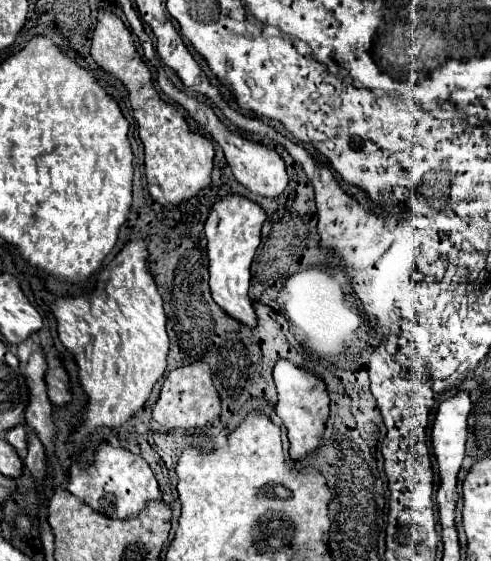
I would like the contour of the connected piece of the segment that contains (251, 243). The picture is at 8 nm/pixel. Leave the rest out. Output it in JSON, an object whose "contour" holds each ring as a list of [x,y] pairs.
{"contour":[[[231,193],[211,205],[209,217],[205,221],[209,273],[211,273],[209,285],[213,299],[225,313],[239,319],[247,327],[255,325],[255,311],[249,299],[249,281],[251,281],[251,263],[261,243],[261,227],[265,219],[267,215],[259,203],[243,195]]]}

